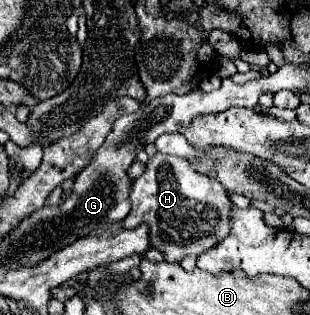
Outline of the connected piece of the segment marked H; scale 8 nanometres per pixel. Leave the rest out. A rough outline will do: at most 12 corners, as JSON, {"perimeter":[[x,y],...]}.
{"perimeter":[[156,152],[122,222],[166,262],[230,232],[224,186]]}

